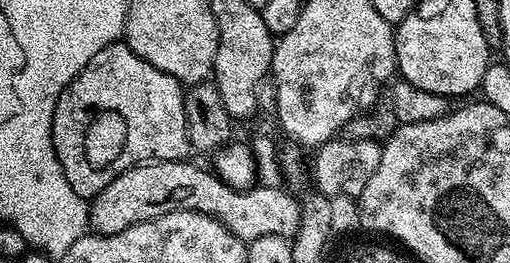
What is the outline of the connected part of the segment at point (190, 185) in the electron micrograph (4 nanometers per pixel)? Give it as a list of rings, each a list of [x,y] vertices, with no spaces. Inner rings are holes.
[[[190,159],[147,161],[124,170],[92,198],[89,202],[89,228],[98,235],[119,233],[177,209],[194,209],[197,213],[217,217],[247,243],[260,239],[260,235],[293,238],[302,224],[304,209],[298,206],[292,194],[284,190],[259,183],[252,189],[234,189],[217,172],[198,171]]]

